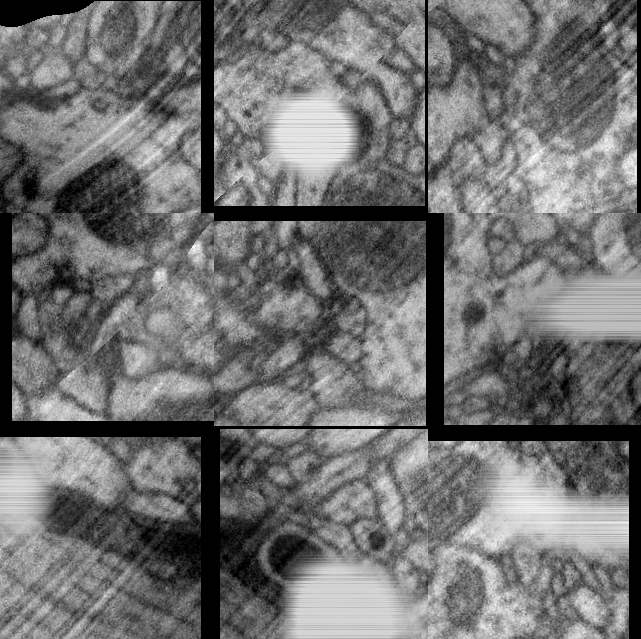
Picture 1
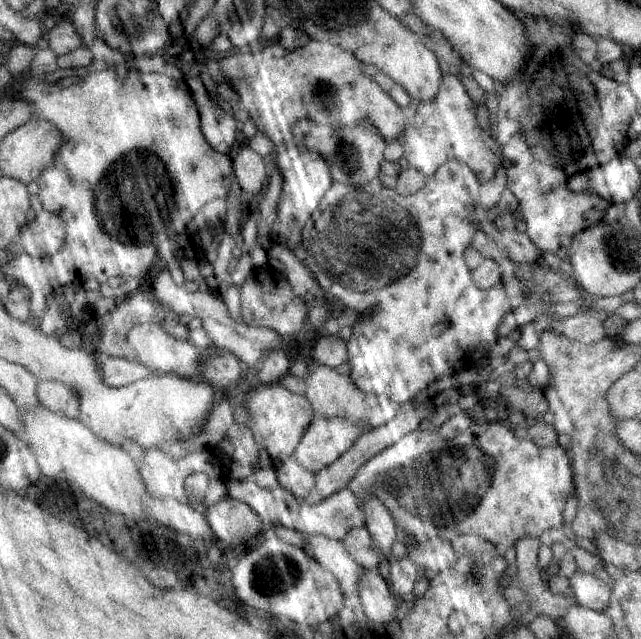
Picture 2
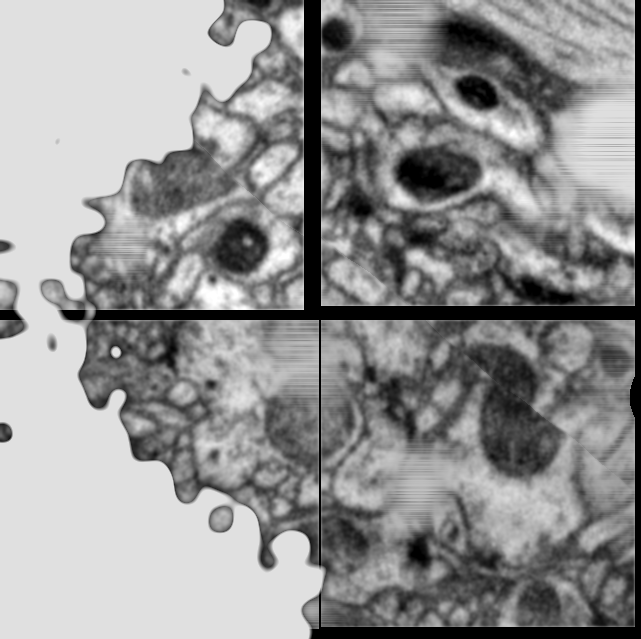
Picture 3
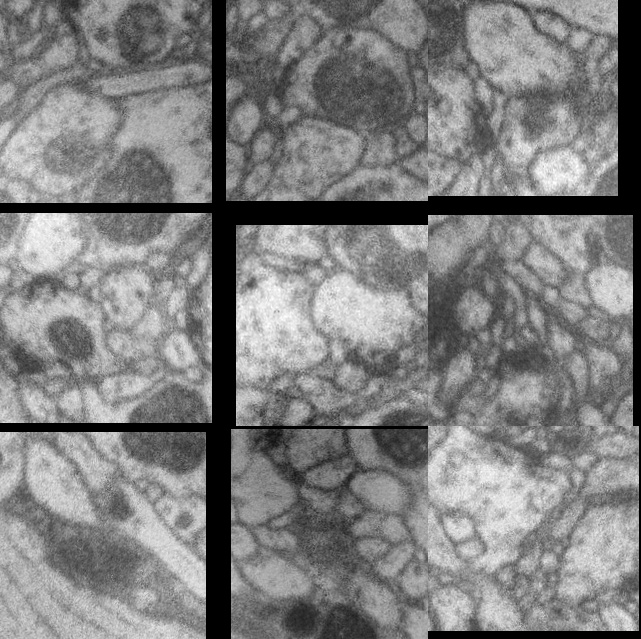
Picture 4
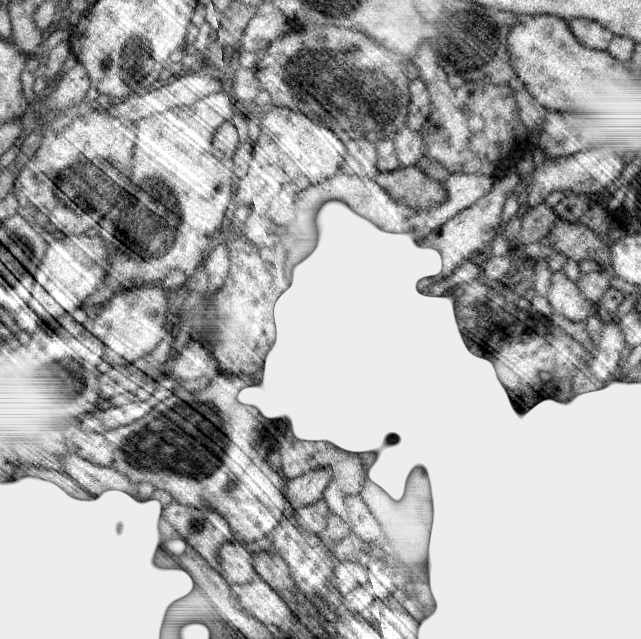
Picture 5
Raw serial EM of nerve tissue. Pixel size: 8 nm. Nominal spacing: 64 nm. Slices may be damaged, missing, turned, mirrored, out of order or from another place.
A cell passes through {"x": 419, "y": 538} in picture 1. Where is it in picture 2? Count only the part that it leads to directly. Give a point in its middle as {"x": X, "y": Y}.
{"x": 435, "y": 555}

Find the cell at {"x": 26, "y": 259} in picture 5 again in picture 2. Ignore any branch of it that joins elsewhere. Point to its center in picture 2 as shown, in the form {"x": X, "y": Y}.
{"x": 8, "y": 202}

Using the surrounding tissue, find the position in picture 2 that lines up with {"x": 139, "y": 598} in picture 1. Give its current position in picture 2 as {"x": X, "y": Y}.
{"x": 137, "y": 598}

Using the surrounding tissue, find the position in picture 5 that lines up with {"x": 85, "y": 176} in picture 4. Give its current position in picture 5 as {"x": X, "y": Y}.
{"x": 98, "y": 206}

